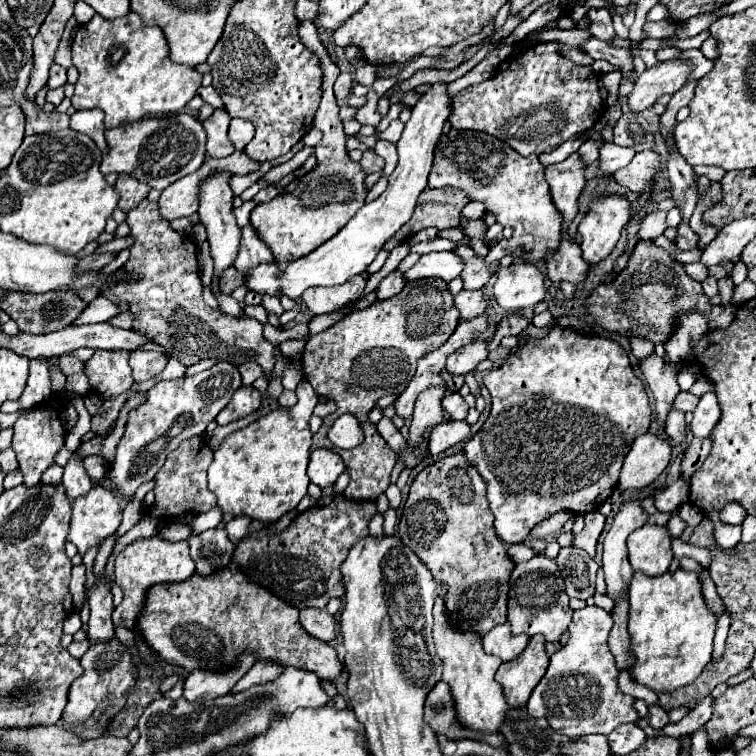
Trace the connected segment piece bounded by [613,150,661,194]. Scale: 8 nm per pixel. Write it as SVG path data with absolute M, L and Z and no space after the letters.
M653 150L637 152L635 158L629 162L629 166L613 172L613 178L617 184L625 186L631 192L641 192L647 182L659 180L659 156Z

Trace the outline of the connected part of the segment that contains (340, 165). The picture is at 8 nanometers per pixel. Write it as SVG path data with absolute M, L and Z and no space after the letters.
M309 20L301 22L299 36L301 36L301 42L319 56L321 68L323 68L323 98L313 120L313 126L321 128L323 140L317 144L319 148L317 168L303 176L297 190L293 194L279 194L267 204L257 204L251 212L251 224L255 224L259 236L263 236L263 242L269 244L275 260L279 260L279 266L285 266L289 264L289 260L295 260L299 256L305 256L307 252L313 252L317 246L333 238L365 204L365 196L367 196L365 172L361 164L353 162L345 150L347 136L343 134L339 104L333 94L333 82L339 76L339 68L335 66L325 46L321 44L317 36L317 26L313 22Z

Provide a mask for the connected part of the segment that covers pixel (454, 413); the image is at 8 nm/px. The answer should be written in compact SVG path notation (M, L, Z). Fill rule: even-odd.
M449 392L443 398L443 408L449 412L449 416L453 420L465 420L467 418L467 410L469 410L469 406L465 404L465 400L461 398L459 392Z

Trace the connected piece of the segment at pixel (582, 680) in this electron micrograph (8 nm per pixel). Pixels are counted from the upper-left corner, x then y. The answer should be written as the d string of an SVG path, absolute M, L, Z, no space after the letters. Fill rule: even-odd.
M597 606L575 610L569 624L567 644L551 656L547 674L541 678L527 702L529 716L547 718L555 732L573 740L583 734L611 734L613 728L633 724L641 718L633 708L635 698L619 690L619 670L607 646L611 626L611 614Z

